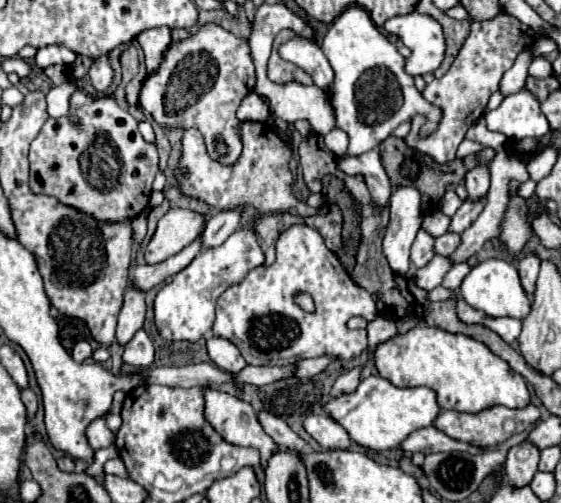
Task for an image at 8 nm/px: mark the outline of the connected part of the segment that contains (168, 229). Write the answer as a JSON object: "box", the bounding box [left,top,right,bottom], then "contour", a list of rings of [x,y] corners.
{"box":[144,207,204,265],"contour":[[[172,207],[166,215],[160,217],[156,233],[144,251],[146,265],[156,265],[180,253],[200,235],[202,227],[204,227],[204,217],[200,213]]]}

